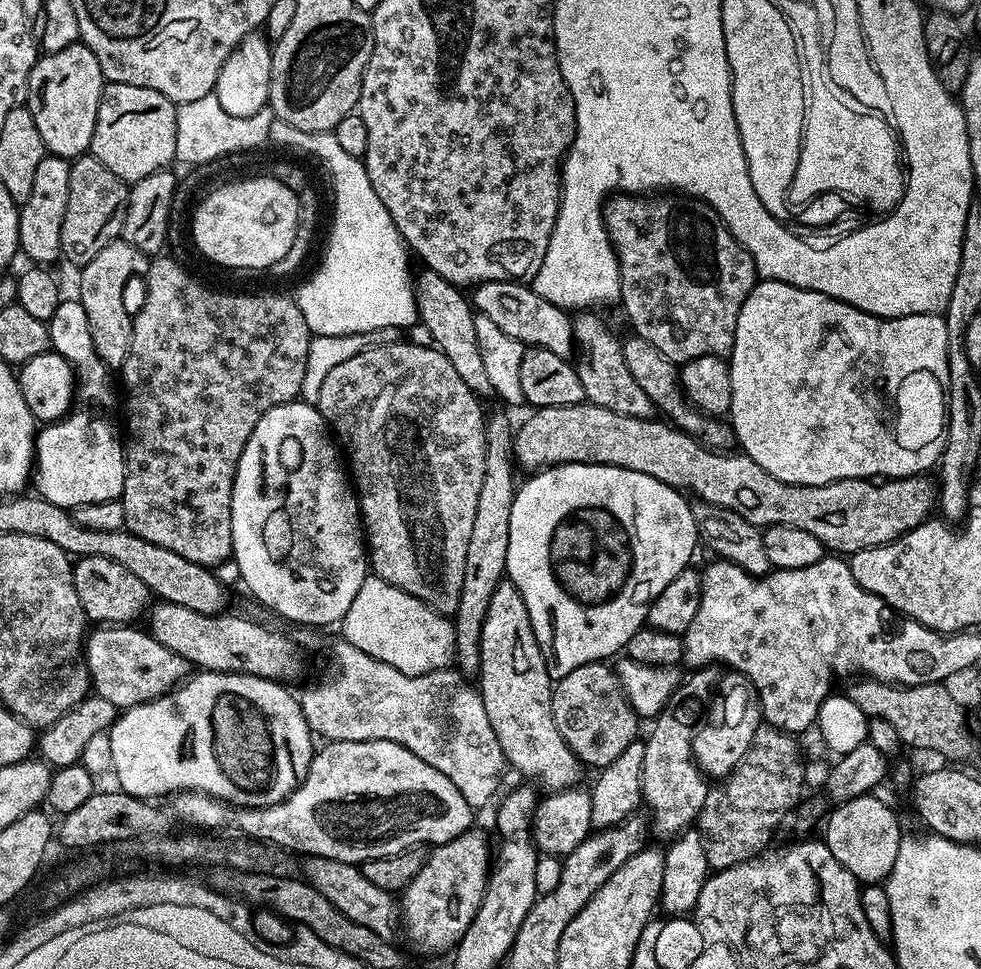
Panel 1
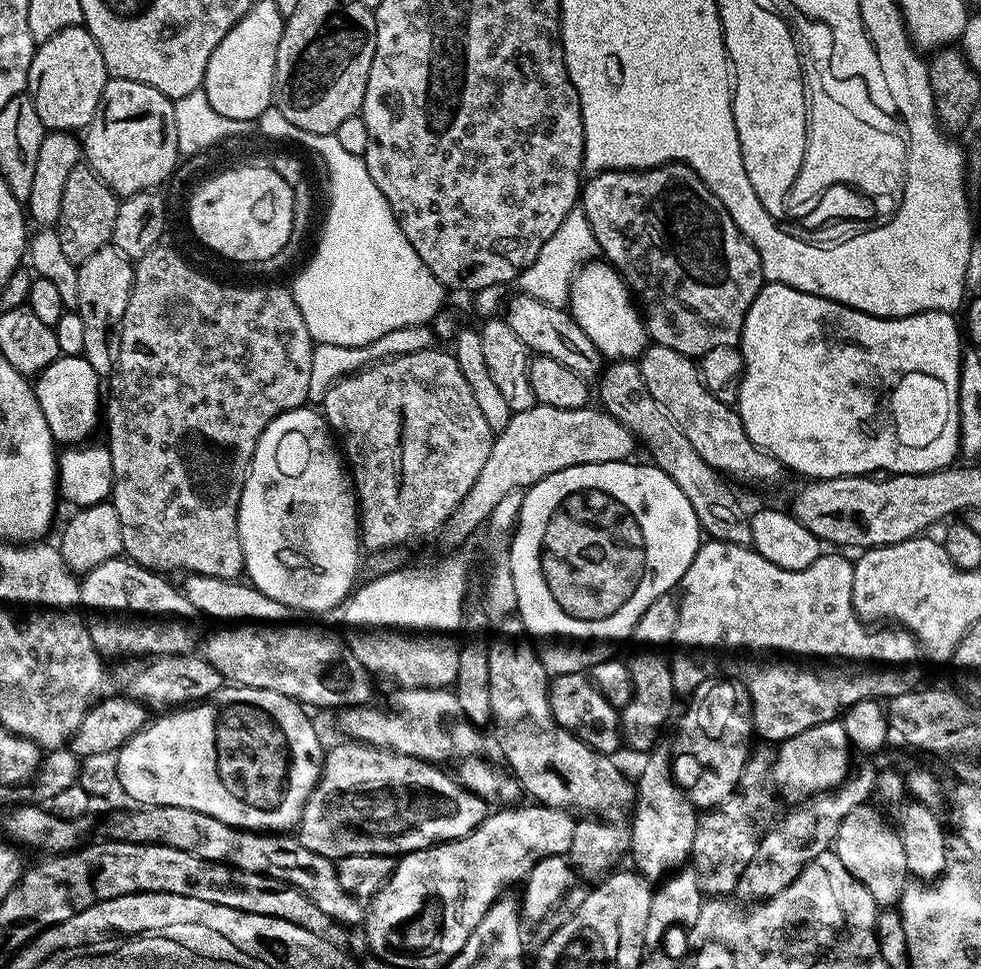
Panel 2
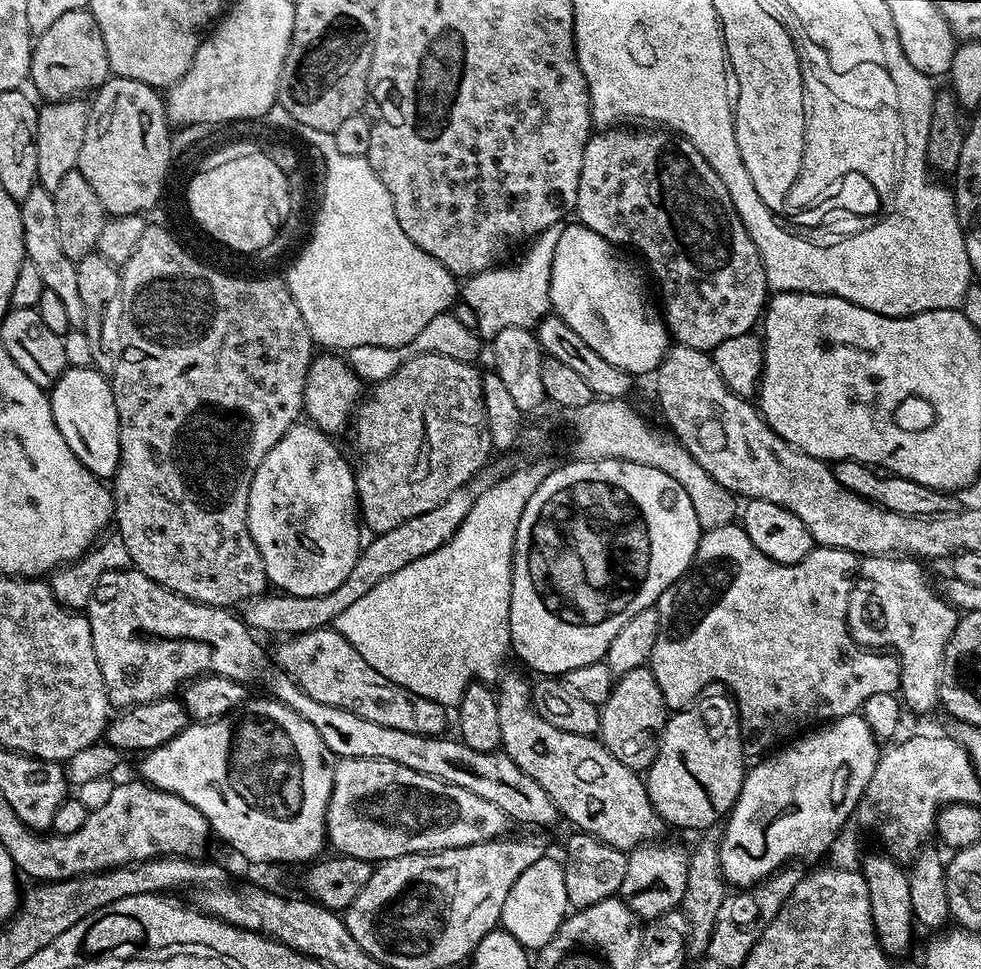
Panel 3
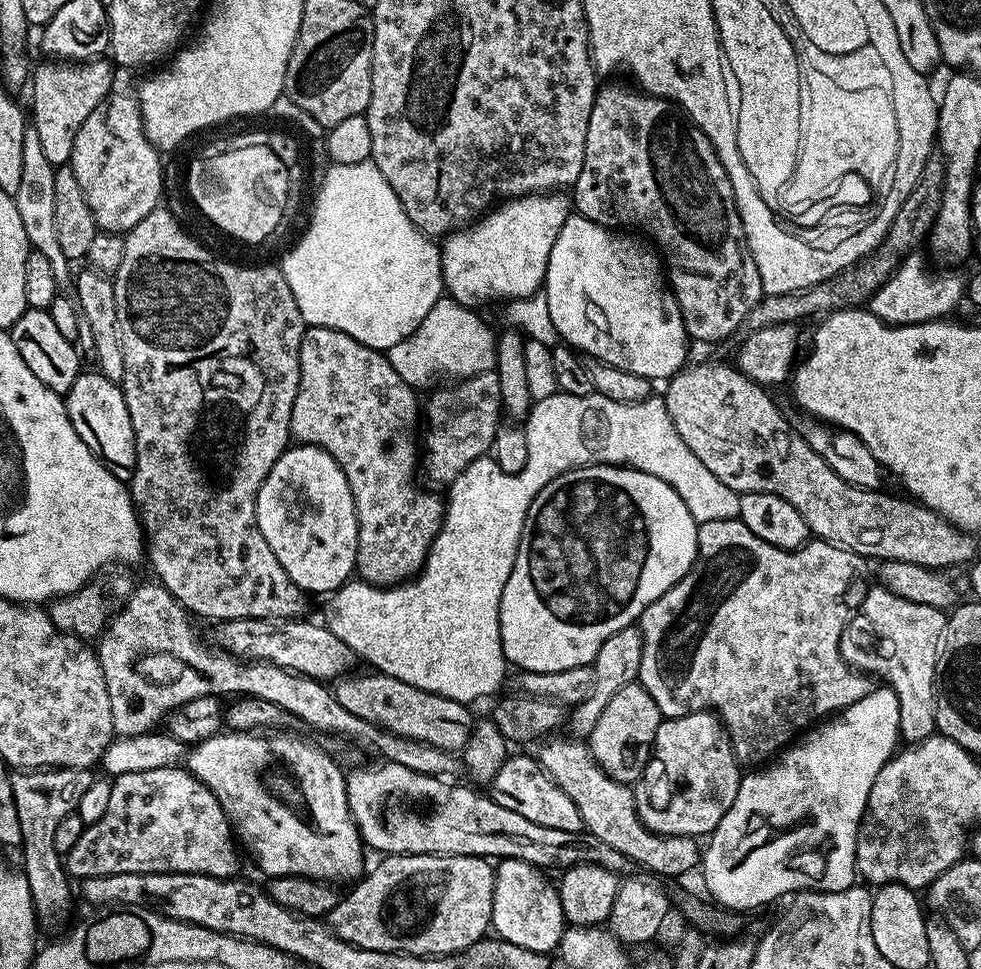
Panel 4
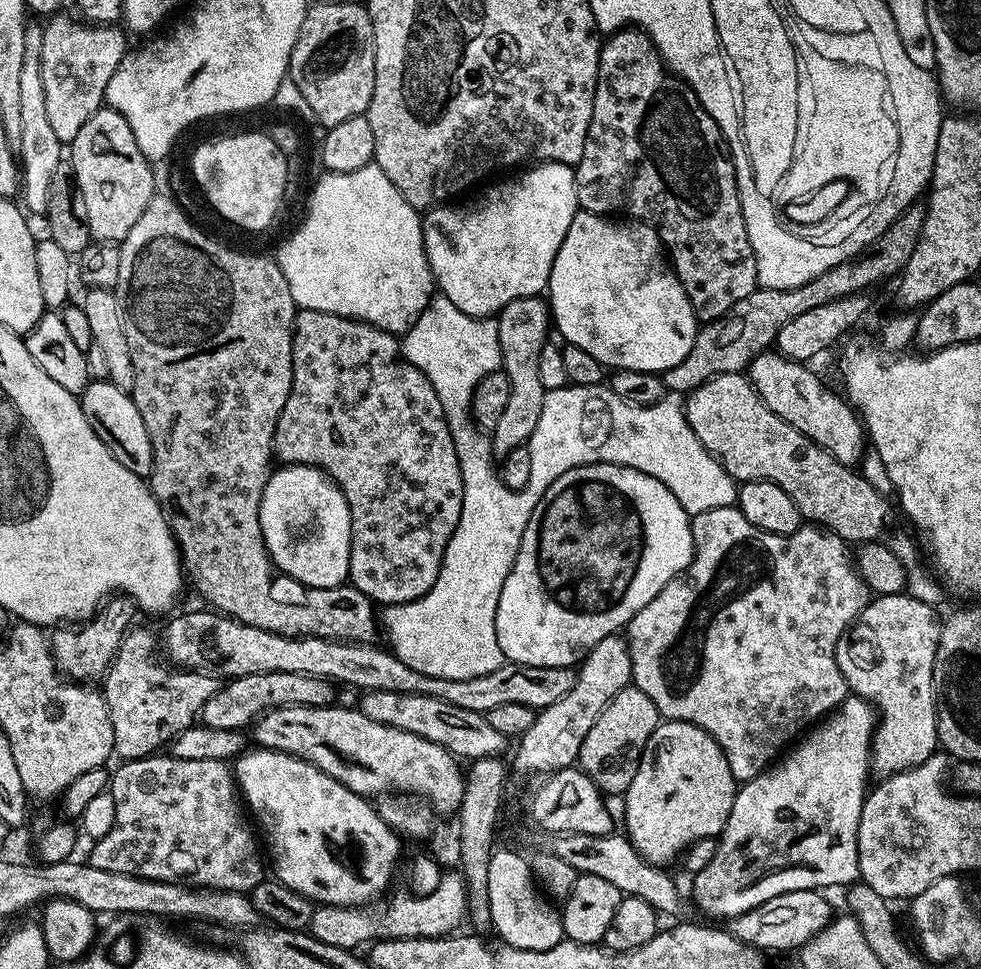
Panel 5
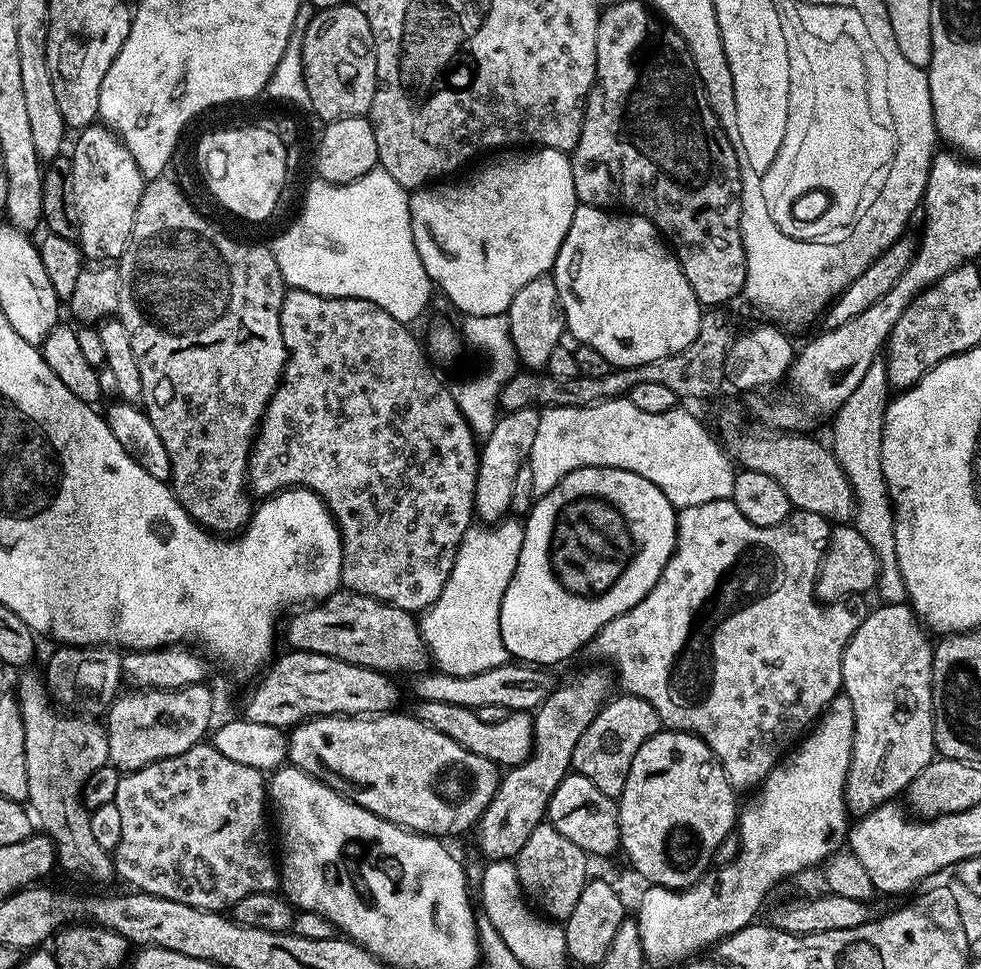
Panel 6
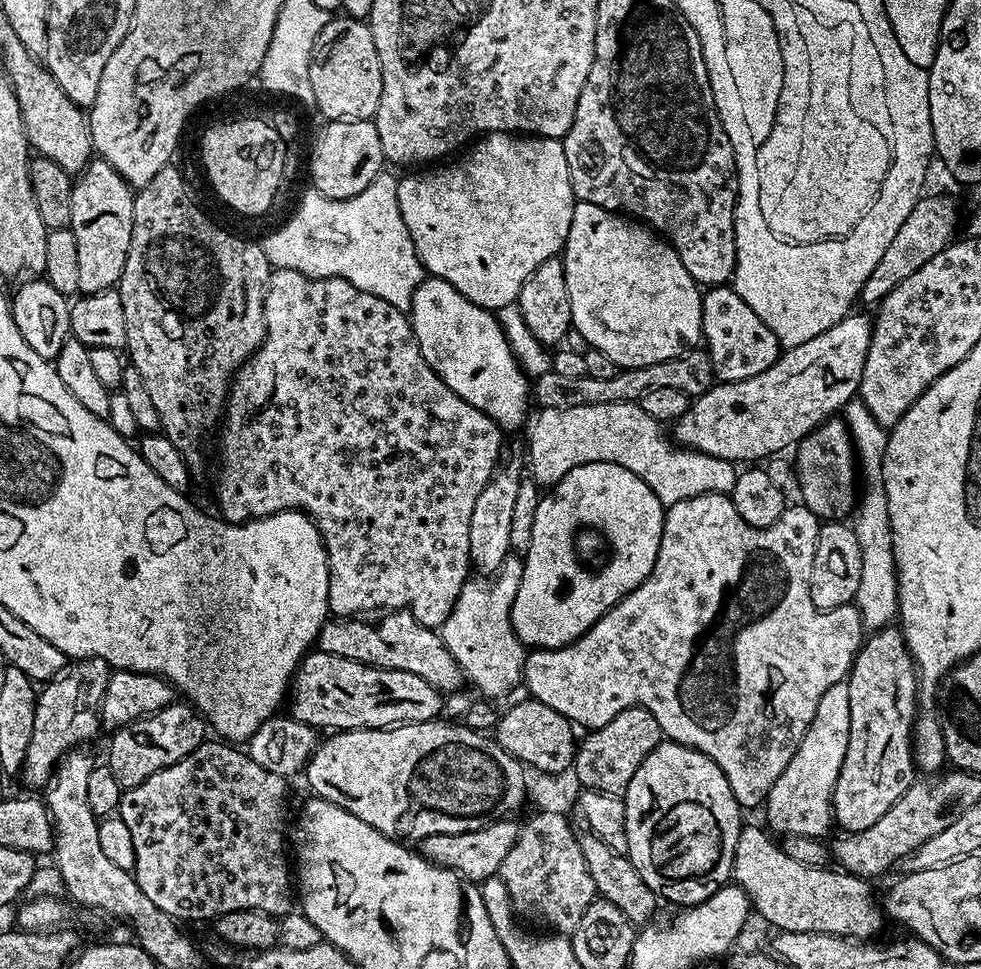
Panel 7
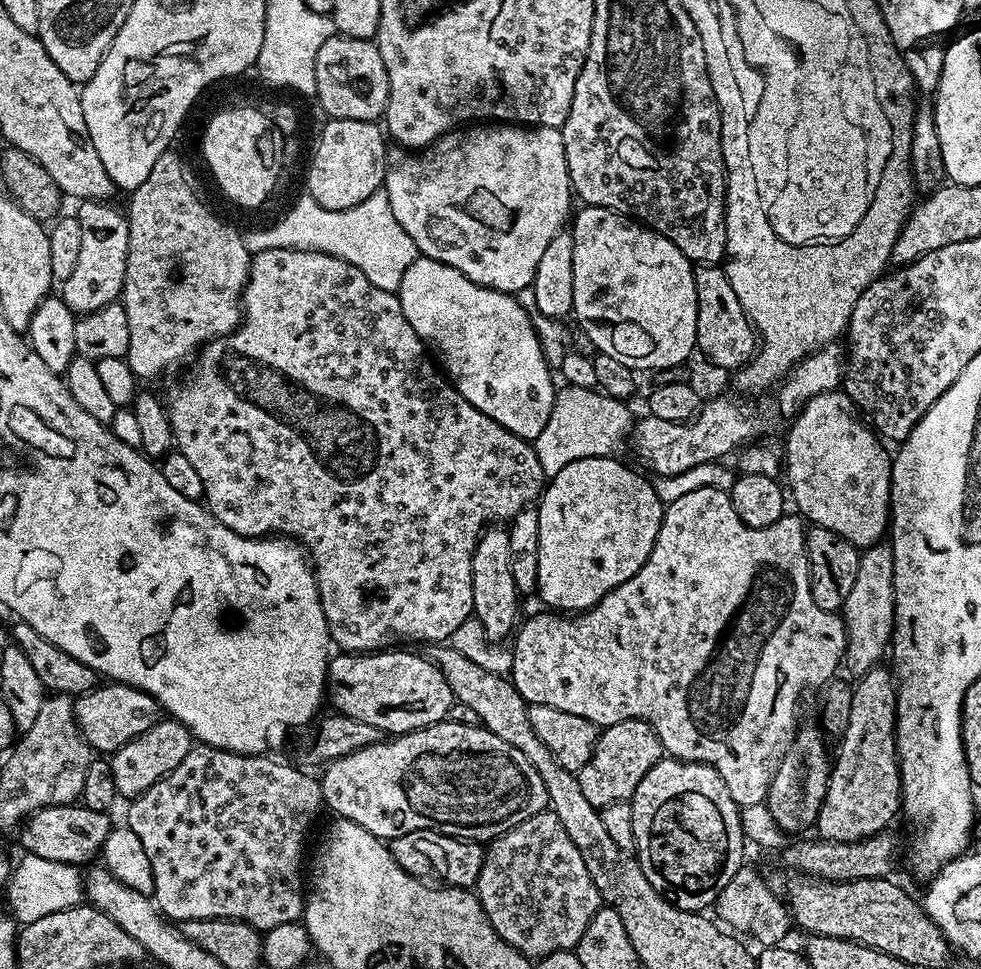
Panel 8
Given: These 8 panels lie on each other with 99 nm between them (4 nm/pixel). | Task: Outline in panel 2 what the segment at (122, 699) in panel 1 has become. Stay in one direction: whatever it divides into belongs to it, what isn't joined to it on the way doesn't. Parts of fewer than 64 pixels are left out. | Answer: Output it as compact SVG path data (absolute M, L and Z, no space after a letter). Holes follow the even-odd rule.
M181 654L178 656L154 656L151 658L130 658L118 668L110 672L110 680L116 683L117 693L129 696L131 700L137 700L149 710L175 710L190 704L199 704L201 700L209 700L219 688L225 687L226 681L214 666L210 666L203 656L199 654Z

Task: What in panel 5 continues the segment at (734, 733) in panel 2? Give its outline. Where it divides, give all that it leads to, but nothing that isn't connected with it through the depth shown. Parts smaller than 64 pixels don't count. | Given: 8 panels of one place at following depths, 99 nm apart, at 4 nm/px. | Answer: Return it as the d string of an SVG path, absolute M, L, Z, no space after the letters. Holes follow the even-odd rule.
M664 720L654 734L650 734L634 782L630 782L628 791L622 796L624 824L628 827L626 835L642 858L657 866L668 866L676 855L679 857L700 839L719 837L734 806L737 791L738 782L730 770L730 762L726 762L726 754L711 734L690 722Z

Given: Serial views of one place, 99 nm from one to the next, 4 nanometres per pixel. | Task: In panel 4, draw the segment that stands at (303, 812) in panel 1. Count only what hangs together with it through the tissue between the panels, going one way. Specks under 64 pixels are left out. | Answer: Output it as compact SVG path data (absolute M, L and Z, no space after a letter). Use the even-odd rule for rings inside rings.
M375 762L369 768L356 768L347 773L348 805L354 818L356 828L360 831L360 839L369 849L379 854L426 854L427 856L482 856L499 858L500 860L521 860L533 864L535 868L563 870L575 864L597 864L615 872L624 874L629 871L630 861L608 846L591 832L571 832L570 830L550 830L550 826L538 826L538 822L529 822L522 814L514 814L514 810L506 810L506 806L498 806L491 795L479 796L477 789L463 788L460 784L448 785L447 779L438 776L418 774L401 764Z

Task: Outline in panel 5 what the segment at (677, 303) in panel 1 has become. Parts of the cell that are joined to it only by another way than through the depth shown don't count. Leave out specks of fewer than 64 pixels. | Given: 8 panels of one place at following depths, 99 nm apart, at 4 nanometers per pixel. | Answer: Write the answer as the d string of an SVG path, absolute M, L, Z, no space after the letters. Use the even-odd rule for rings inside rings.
M635 26L623 27L619 31L611 33L600 45L598 82L594 90L594 114L590 118L590 130L586 134L586 150L582 150L582 158L579 164L575 165L574 171L578 202L583 211L597 214L616 214L612 212L628 211L627 215L631 219L639 220L656 229L661 242L664 243L671 266L690 298L697 321L707 322L717 320L719 316L725 316L730 310L730 306L734 306L734 302L742 302L742 298L746 298L746 294L750 294L758 287L756 259L754 250L750 246L750 238L746 234L746 222L742 218L735 168L728 146L724 143L724 135L718 130L718 122L714 122L714 118L710 118L710 114L706 114L695 90L686 81L668 70L659 50L647 33Z

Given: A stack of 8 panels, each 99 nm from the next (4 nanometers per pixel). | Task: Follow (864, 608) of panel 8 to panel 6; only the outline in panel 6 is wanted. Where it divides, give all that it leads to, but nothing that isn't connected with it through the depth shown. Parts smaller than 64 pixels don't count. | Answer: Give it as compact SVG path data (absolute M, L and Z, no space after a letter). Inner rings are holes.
M877 358L870 370L866 370L866 378L858 382L854 394L850 394L850 398L846 398L846 402L834 414L836 425L832 432L836 435L836 445L831 445L830 451L842 466L856 499L854 526L858 534L870 542L870 550L874 550L878 558L880 576L876 579L875 591L880 592L879 599L885 604L903 604L908 595L902 570L898 570L898 550L894 546L896 513L882 470L882 430L889 399L888 365L883 359Z

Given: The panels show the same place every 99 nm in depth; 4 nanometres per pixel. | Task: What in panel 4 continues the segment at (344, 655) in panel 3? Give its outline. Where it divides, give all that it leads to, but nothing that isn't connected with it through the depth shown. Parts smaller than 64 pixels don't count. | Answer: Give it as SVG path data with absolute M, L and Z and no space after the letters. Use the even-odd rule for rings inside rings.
M364 670L353 671L335 681L334 691L338 702L345 710L350 710L362 722L370 722L374 726L384 728L399 736L411 740L421 740L435 748L456 754L464 749L472 733L474 715L467 704L460 704L445 696L439 696L426 690L418 690L418 686L410 686L384 672Z

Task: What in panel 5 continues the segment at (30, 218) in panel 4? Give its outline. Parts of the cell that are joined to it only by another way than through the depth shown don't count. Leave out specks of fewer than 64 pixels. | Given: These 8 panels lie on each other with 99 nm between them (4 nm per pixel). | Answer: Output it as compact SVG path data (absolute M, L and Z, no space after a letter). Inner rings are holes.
M36 22L29 23L26 30L26 58L22 58L20 79L20 104L22 117L22 138L18 145L18 167L20 169L20 192L24 196L23 207L29 213L47 213L50 202L50 182L54 179L54 170L58 170L62 159L62 145L46 111L46 89L42 86L42 34L43 27Z

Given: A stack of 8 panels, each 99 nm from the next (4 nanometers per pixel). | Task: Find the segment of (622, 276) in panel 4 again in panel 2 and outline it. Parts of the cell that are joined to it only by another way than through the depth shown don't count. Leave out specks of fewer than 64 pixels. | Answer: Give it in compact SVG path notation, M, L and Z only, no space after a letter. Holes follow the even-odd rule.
M589 262L572 280L570 311L578 326L586 330L586 338L598 346L601 356L609 361L636 360L650 343L644 318L628 283L607 262Z

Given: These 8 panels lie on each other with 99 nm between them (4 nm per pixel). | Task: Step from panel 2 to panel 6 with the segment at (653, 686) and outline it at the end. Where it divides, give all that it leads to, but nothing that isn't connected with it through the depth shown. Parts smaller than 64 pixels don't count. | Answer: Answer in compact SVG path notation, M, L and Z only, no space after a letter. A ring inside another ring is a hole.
M627 694L618 696L609 699L594 722L586 726L586 734L582 734L582 738L578 738L578 746L574 746L572 759L575 775L590 778L590 782L594 782L602 794L613 798L619 798L622 794L626 786L626 774L630 774L630 762L634 762L634 754L642 750L642 742L646 742L662 728L650 702Z

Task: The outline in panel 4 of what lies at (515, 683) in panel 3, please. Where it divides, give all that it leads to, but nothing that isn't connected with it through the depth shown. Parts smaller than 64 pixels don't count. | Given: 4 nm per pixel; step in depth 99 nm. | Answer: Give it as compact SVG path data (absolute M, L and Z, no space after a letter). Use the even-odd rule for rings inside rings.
M556 738L545 739L539 745L540 766L555 784L560 785L574 799L587 831L601 838L608 846L613 846L614 850L618 850L631 863L638 862L646 867L643 869L659 877L676 878L692 871L695 866L697 869L702 858L702 846L697 837L662 836L650 831L637 814L635 791L629 785L610 778L610 774L606 774L606 770L598 766L587 743L576 738L552 739Z

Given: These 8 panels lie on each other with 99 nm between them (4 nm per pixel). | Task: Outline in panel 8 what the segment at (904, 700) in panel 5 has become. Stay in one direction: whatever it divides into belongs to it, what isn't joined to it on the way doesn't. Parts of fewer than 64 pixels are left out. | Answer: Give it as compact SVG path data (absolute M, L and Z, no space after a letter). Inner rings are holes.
M884 666L871 668L865 676L859 677L855 681L852 690L852 701L850 702L850 722L846 722L842 735L839 737L840 749L835 749L834 763L832 765L831 778L828 780L828 789L826 790L826 798L822 802L822 810L818 814L814 828L819 839L833 840L834 842L858 842L865 840L868 836L873 836L879 832L885 831L889 827L888 824L895 816L899 817L902 812L900 802L900 761L896 759L896 682L891 671L888 672Z

